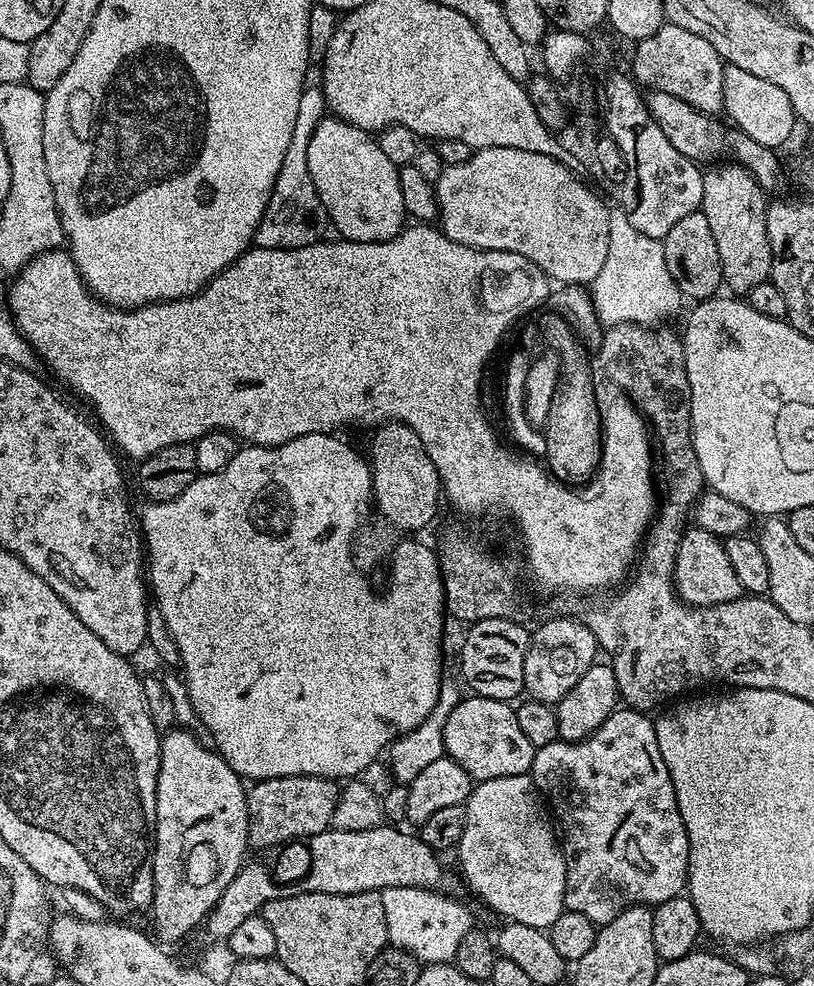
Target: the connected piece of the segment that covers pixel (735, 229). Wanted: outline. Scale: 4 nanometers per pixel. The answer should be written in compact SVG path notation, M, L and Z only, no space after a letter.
M720 162L704 172L704 189L699 211L703 212L706 223L710 226L710 234L714 234L714 246L718 246L724 284L732 287L733 289L729 289L736 294L747 294L772 274L772 251L770 238L766 234L766 214L770 200L764 196L767 196L765 189L738 163Z

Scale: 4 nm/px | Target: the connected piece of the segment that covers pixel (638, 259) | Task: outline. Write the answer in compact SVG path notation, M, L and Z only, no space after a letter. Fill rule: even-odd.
M616 206L609 211L610 250L606 250L606 263L598 270L598 278L590 285L590 295L594 316L604 326L614 324L642 324L660 326L680 308L682 297L680 287L670 278L666 270L666 254L663 243L654 238L646 238L642 230L630 226L630 218L623 207Z

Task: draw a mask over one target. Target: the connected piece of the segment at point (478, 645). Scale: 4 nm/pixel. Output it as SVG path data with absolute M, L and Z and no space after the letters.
M502 618L478 620L469 628L472 629L465 634L460 648L460 672L472 687L469 689L477 696L515 701L524 692L522 665L526 662L529 629L524 629L516 620Z

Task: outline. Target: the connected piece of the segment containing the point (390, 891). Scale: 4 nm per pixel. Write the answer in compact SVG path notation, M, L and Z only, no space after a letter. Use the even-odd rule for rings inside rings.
M387 888L380 892L382 910L386 910L389 945L409 952L424 966L452 962L458 944L474 928L467 908L440 892L430 888Z

